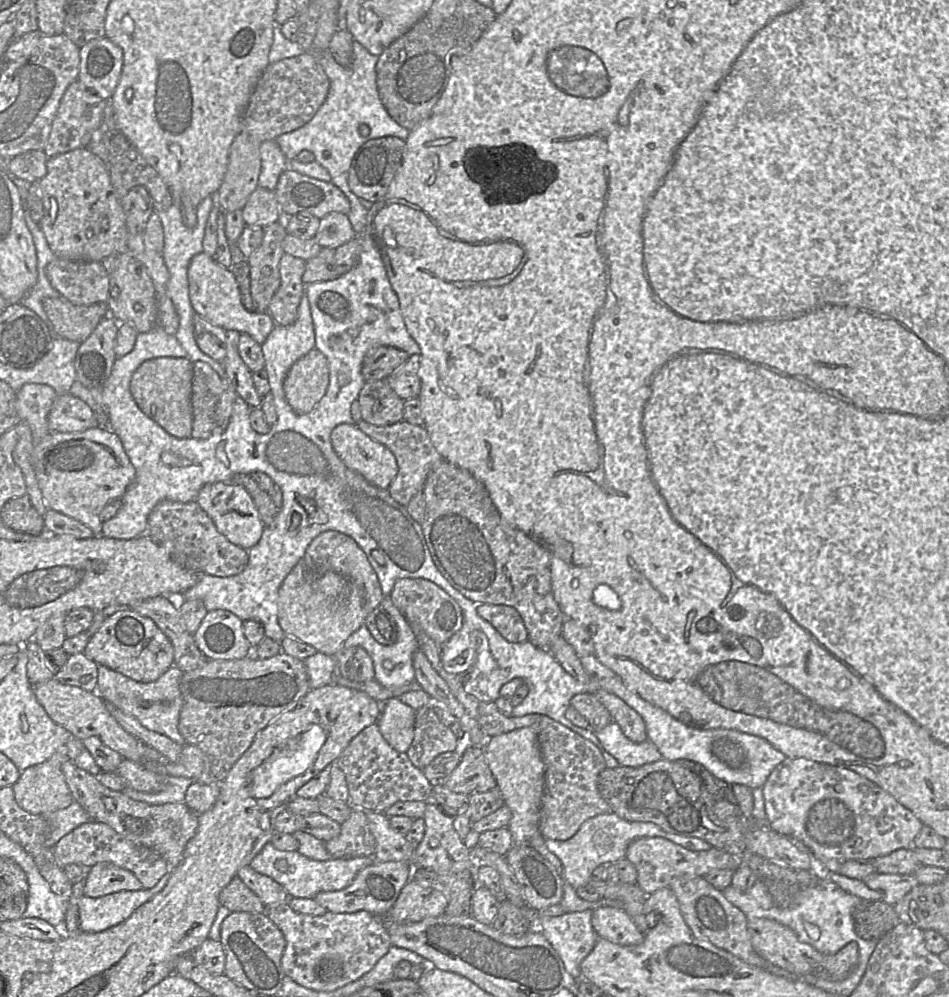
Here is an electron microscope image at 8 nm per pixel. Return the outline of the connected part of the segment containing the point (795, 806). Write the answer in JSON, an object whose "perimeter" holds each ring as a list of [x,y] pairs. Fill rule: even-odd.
{"perimeter":[[[787,757],[771,772],[762,789],[769,829],[801,843],[821,865],[828,861],[872,860],[900,848],[911,848],[923,826],[909,809],[887,791],[853,770],[839,765],[802,757]]]}

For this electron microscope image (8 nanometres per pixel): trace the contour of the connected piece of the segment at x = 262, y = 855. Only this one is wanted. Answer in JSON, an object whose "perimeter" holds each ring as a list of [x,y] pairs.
{"perimeter":[[[268,843],[254,857],[250,866],[259,874],[279,883],[290,897],[314,898],[320,892],[338,891],[348,887],[362,869],[374,862],[373,856],[326,861],[313,860],[298,851],[277,850],[271,843]]]}

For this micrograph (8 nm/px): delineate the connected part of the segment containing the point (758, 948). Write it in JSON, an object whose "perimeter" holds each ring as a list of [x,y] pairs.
{"perimeter":[[[767,918],[747,920],[747,930],[754,950],[764,960],[788,971],[794,977],[812,975],[825,980],[840,981],[849,976],[858,963],[858,946],[850,942],[836,954],[824,954],[808,943],[801,942],[789,927]]]}

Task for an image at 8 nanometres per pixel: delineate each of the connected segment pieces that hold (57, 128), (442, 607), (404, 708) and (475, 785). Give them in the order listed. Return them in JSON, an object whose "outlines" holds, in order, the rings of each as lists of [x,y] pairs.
{"outlines":[[[[79,80],[71,83],[60,100],[47,143],[43,149],[48,158],[78,148],[86,148],[93,132],[102,126],[105,129],[107,108],[108,101],[87,89]]],[[[427,579],[397,580],[389,598],[414,629],[421,629],[439,646],[448,641],[463,626],[463,611],[454,598]]],[[[392,697],[382,706],[376,722],[383,738],[396,751],[406,753],[414,738],[415,713],[409,705]]],[[[485,742],[480,746],[470,746],[461,755],[459,764],[444,786],[455,793],[467,795],[497,788],[497,782],[485,757]]]]}

